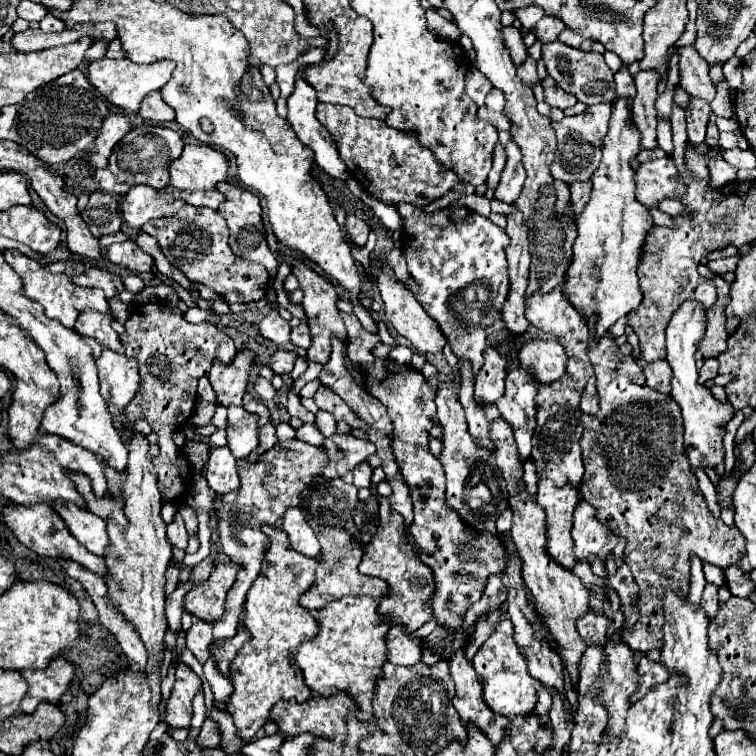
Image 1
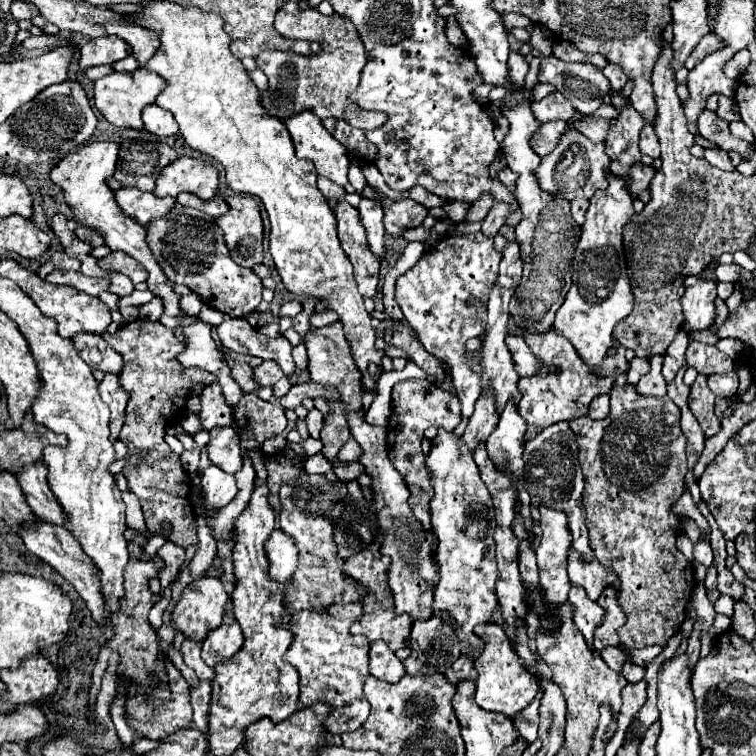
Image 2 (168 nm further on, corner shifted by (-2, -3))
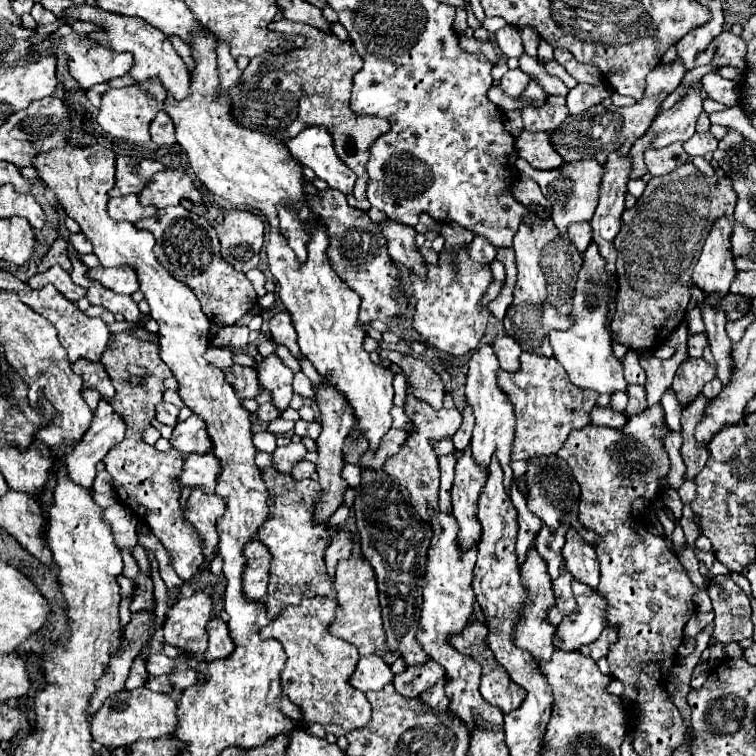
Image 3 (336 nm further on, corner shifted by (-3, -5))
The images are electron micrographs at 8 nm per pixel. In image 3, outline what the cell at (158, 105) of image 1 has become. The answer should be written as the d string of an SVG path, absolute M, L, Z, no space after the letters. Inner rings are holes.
M159 111L157 117L153 119L151 127L151 141L157 145L173 145L175 143L175 127L171 123L171 117L165 111Z

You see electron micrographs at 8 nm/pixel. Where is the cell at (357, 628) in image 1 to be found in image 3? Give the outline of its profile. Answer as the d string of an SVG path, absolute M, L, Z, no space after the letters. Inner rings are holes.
M329 597L303 599L297 607L285 607L269 627L271 637L277 639L287 653L287 663L281 671L281 687L291 703L299 705L303 725L309 727L311 723L321 723L327 733L341 737L363 727L363 723L371 717L371 707L365 693L347 687L347 679L355 671L359 653L351 647L351 643L343 643L327 631L327 623L335 617L335 607L337 603Z

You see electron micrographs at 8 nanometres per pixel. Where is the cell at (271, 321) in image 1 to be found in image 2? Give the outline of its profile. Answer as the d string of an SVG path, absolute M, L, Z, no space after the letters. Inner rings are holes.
M234 317L218 325L222 345L234 353L248 353L262 359L274 359L286 375L294 371L292 345L286 337L266 337L257 327L251 326L246 317Z

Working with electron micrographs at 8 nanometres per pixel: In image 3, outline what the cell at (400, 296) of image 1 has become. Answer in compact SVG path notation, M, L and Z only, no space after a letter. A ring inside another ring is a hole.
M387 351L387 359L401 367L403 375L407 377L407 385L411 387L417 399L427 401L433 409L443 407L443 397L445 397L443 381L427 363L411 355L401 355L397 351Z

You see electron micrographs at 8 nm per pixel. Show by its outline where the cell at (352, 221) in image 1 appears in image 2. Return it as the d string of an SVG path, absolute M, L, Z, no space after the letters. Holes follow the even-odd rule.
M340 201L334 213L338 219L338 239L354 265L354 277L356 277L358 289L362 297L374 297L376 285L378 285L380 261L368 249L366 231L360 223L358 211L348 201Z

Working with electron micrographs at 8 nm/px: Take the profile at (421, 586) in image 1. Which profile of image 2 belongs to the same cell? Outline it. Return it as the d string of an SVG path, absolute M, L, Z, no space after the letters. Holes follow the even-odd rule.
M374 543L368 549L364 549L356 555L352 555L350 559L346 559L344 573L368 587L368 595L362 599L364 617L360 619L360 623L364 627L364 635L370 641L384 639L390 645L392 651L398 651L400 647L404 647L404 641L410 635L412 621L410 621L408 613L402 613L402 615L394 613L394 595L392 595L392 591L388 591L388 565L390 565L390 557L384 557L380 553L380 545Z

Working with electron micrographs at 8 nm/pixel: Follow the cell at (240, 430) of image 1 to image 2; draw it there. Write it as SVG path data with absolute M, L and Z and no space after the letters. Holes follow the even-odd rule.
M214 427L210 431L208 449L212 463L226 469L226 473L236 473L242 469L240 437L234 427Z

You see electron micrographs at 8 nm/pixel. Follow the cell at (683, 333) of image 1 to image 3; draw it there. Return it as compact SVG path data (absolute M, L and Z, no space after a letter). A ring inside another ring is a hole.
M717 217L705 239L703 251L693 269L693 281L705 295L713 291L723 295L729 293L735 279L737 267L731 253L731 233L733 223L727 217Z

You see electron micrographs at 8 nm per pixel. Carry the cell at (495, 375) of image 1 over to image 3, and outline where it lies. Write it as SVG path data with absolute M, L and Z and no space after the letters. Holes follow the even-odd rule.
M465 449L463 457L457 461L455 481L451 489L453 515L459 523L457 543L463 553L471 549L481 535L481 527L477 519L477 499L485 485L485 477L487 477L487 471L479 471L479 467L471 463L471 451Z

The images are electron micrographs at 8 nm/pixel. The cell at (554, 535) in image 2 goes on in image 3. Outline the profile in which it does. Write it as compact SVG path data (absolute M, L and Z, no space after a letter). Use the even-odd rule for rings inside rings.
M535 547L529 549L527 553L527 561L521 567L521 575L523 575L523 587L527 591L527 603L519 609L519 617L513 623L513 645L529 651L531 657L539 663L539 661L549 661L553 655L553 643L551 643L551 635L555 633L555 627L547 623L547 607L551 607L553 603L553 595L551 595L551 579L547 579L547 569L543 567L543 559L539 559L539 555L535 555Z

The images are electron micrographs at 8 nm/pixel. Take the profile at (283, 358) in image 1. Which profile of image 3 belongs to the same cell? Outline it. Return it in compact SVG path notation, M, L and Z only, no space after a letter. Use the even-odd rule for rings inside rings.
M233 365L229 369L223 369L223 373L225 373L225 381L233 385L239 399L253 399L255 395L261 393L259 381L255 379L255 375L257 375L255 369Z

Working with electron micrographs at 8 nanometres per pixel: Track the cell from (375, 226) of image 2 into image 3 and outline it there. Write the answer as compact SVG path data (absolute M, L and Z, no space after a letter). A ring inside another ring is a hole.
M303 27L303 37L305 37L305 45L301 49L291 49L291 51L279 49L279 51L273 51L275 71L261 71L261 59L251 59L249 61L247 69L243 71L241 83L237 87L233 87L231 91L227 91L229 105L231 105L231 115L233 115L235 123L239 123L241 127L251 129L251 131L265 129L267 133L271 133L273 137L277 137L281 141L293 139L305 127L323 125L333 137L333 145L335 145L335 151L337 151L339 159L357 177L353 190L354 197L358 200L365 200L367 199L367 171L365 171L365 163L369 159L369 149L371 149L371 145L375 143L377 137L381 137L383 133L389 131L389 123L385 119L379 119L379 117L355 115L349 109L353 75L363 67L363 61L357 55L353 45L351 43L343 43L335 35L321 33L319 29L313 29L313 27Z

